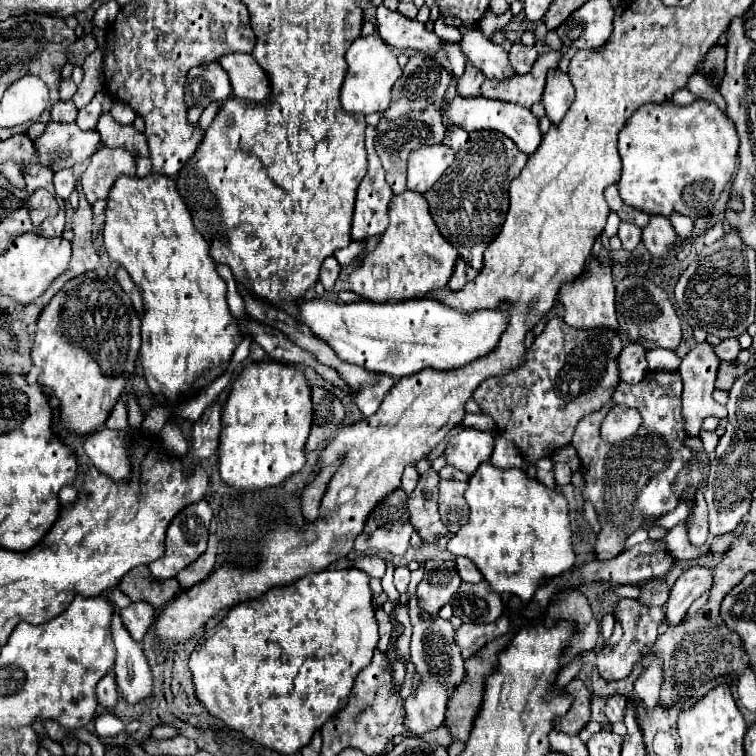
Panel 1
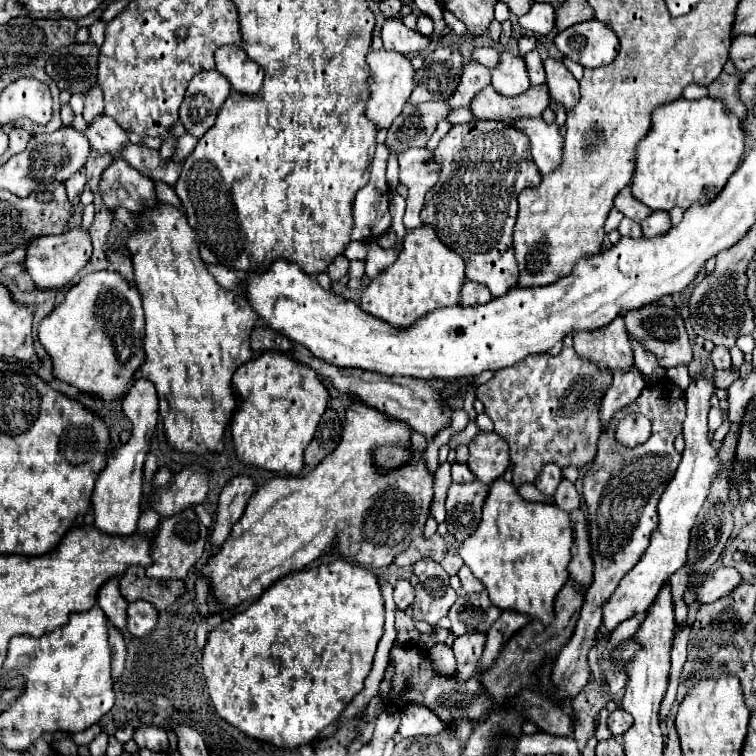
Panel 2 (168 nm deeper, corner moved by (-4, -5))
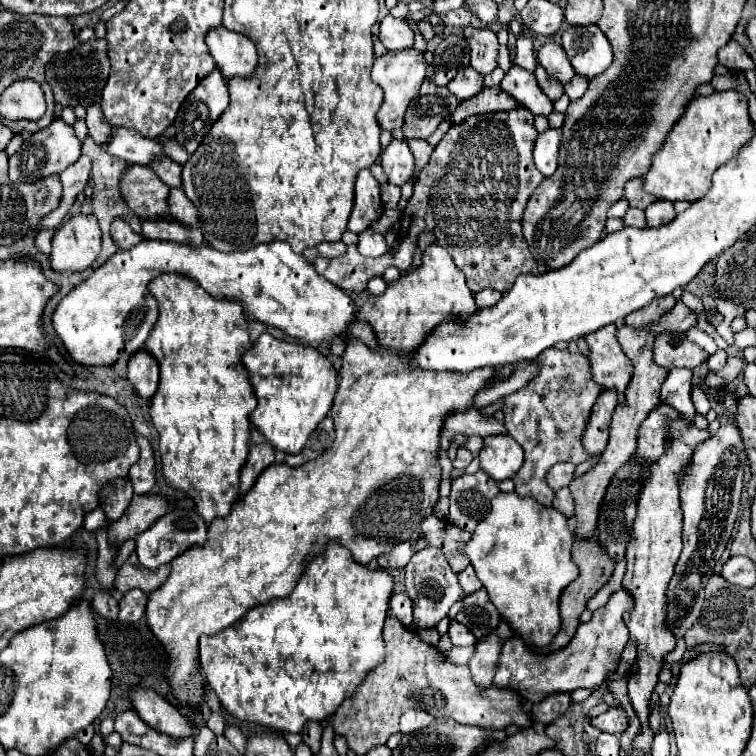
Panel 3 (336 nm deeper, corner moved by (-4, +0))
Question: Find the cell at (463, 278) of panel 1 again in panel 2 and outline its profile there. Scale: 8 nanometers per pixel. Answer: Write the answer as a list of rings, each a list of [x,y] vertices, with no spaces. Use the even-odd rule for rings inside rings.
[[[466,279],[462,283],[462,293],[460,293],[460,305],[480,305],[480,303],[488,303],[492,299],[492,293],[488,291],[486,285],[476,283]]]

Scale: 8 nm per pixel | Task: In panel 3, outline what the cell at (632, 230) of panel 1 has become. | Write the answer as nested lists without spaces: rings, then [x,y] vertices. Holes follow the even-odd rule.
[[[630,208],[626,214],[624,214],[624,224],[626,226],[636,226],[636,228],[644,228],[646,226],[646,216],[642,210],[638,208]]]

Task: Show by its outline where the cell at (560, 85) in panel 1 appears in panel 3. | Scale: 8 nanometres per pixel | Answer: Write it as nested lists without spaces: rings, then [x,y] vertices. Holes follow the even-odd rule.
[[[546,42],[538,48],[538,64],[554,78],[558,78],[562,84],[566,84],[574,72],[572,66],[568,64],[568,58],[564,56],[564,48],[560,48],[560,44],[556,42]]]

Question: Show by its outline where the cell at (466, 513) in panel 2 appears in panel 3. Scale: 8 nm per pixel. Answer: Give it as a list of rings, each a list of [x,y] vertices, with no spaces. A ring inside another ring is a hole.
[[[484,470],[454,478],[450,492],[450,522],[472,532],[490,512],[490,502],[498,494],[498,482],[492,480]]]

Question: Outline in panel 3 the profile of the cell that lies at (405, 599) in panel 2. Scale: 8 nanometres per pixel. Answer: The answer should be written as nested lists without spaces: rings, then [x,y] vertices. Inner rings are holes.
[[[396,592],[390,600],[390,612],[408,628],[412,624],[412,600],[406,592]]]

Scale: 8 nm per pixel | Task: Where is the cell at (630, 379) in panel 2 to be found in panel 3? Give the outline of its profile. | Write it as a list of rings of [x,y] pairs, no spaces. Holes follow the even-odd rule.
[[[602,392],[596,404],[592,406],[590,418],[582,434],[582,446],[590,456],[600,456],[604,452],[614,408],[616,408],[616,396],[612,396],[612,392]]]

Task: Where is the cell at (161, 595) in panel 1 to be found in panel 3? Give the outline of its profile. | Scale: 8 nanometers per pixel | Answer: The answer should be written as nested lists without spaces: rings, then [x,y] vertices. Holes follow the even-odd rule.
[[[132,552],[130,558],[122,564],[122,568],[116,574],[114,590],[120,592],[120,594],[126,594],[132,588],[140,588],[142,592],[150,594],[150,592],[154,592],[156,588],[160,588],[166,582],[168,574],[170,574],[170,564],[148,570],[138,562],[136,554]]]

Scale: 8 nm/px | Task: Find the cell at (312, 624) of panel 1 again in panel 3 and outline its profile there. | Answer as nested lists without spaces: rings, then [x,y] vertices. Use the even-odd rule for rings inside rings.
[[[330,544],[330,554],[318,556],[314,558],[306,572],[302,574],[300,582],[296,584],[294,592],[288,598],[280,598],[280,600],[270,600],[268,604],[256,606],[252,610],[246,612],[246,616],[236,622],[234,626],[228,626],[226,630],[214,634],[214,636],[202,636],[200,638],[200,662],[202,662],[202,670],[208,678],[208,684],[214,688],[214,692],[218,694],[222,706],[226,706],[228,714],[232,714],[236,720],[240,722],[248,722],[248,724],[256,724],[262,728],[270,728],[270,730],[278,730],[278,732],[300,732],[302,726],[306,724],[306,720],[316,720],[322,722],[324,718],[328,718],[330,714],[336,712],[336,708],[350,696],[354,696],[354,692],[358,690],[358,686],[364,682],[366,672],[376,668],[378,664],[384,662],[384,640],[382,640],[382,626],[384,626],[384,618],[388,612],[388,602],[390,596],[394,592],[394,578],[390,576],[388,570],[382,568],[368,568],[364,564],[358,564],[350,552],[340,546],[340,544]]]

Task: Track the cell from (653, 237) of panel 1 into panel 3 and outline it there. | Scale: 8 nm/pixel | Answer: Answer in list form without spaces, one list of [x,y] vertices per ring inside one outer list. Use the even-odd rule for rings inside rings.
[[[658,200],[646,208],[648,226],[662,226],[668,224],[672,218],[676,218],[676,212],[674,212],[674,204],[668,200]]]

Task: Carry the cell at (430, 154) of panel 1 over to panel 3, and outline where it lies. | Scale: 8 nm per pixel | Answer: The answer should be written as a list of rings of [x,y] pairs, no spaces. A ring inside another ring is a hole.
[[[392,140],[380,154],[380,166],[384,168],[388,182],[402,186],[414,174],[414,156],[404,140]]]

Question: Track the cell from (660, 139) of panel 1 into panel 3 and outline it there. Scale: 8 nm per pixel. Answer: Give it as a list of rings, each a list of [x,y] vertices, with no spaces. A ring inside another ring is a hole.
[[[736,90],[696,96],[684,110],[684,118],[676,122],[664,148],[652,160],[650,172],[644,176],[644,190],[662,200],[700,200],[712,186],[712,174],[718,166],[732,160],[736,152],[750,142],[754,126],[748,116],[746,96]]]

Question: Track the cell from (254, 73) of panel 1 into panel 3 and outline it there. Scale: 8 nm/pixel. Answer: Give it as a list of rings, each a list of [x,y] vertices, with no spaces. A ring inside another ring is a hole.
[[[220,26],[212,28],[206,34],[206,44],[226,80],[232,76],[248,76],[254,72],[258,54],[256,46],[246,36]]]

